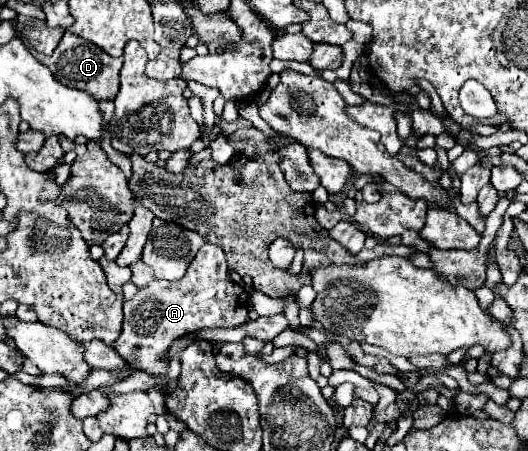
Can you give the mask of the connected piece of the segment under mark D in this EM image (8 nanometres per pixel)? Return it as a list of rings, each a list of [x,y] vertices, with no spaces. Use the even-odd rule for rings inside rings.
[[[68,31],[64,33],[62,41],[58,43],[58,47],[54,49],[52,55],[38,53],[28,41],[21,40],[40,63],[50,67],[52,75],[60,83],[76,87],[76,89],[82,89],[88,95],[92,95],[96,101],[112,101],[116,97],[116,93],[118,93],[118,73],[120,73],[122,61],[124,61],[122,57],[110,57],[106,51],[102,51],[94,43],[90,43],[90,41],[82,39],[82,37],[76,37],[76,35],[68,33]]]

